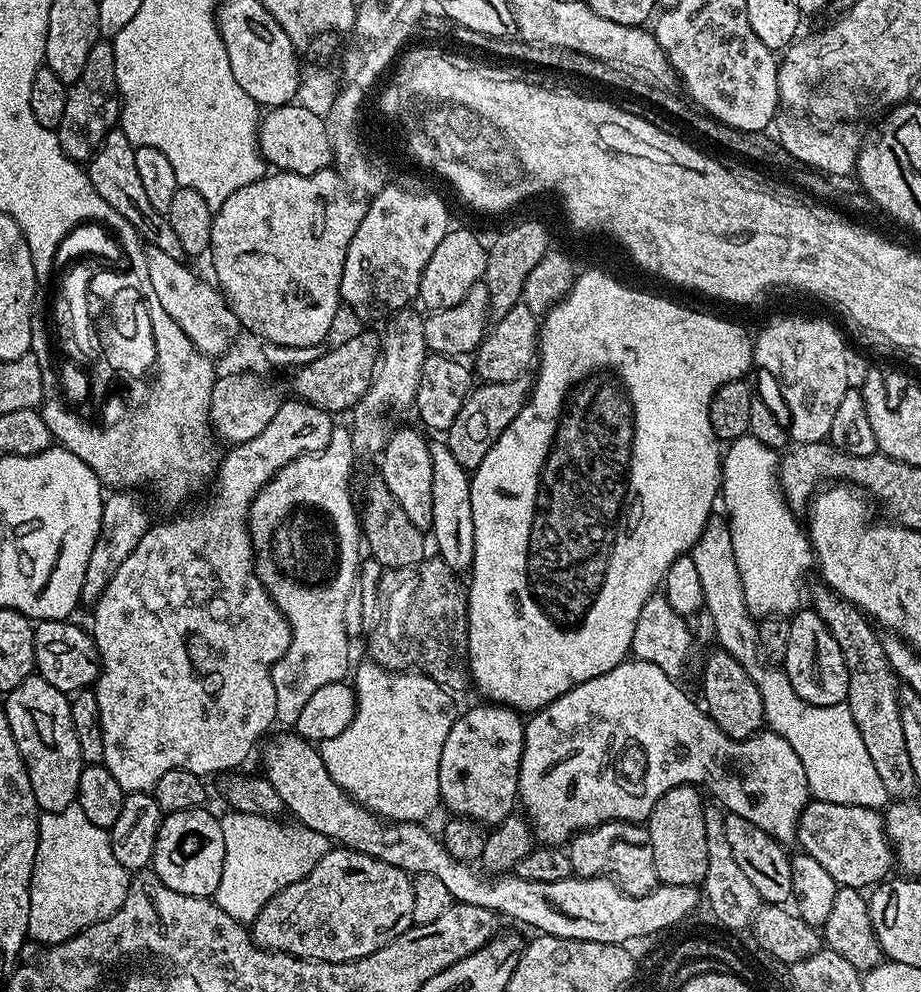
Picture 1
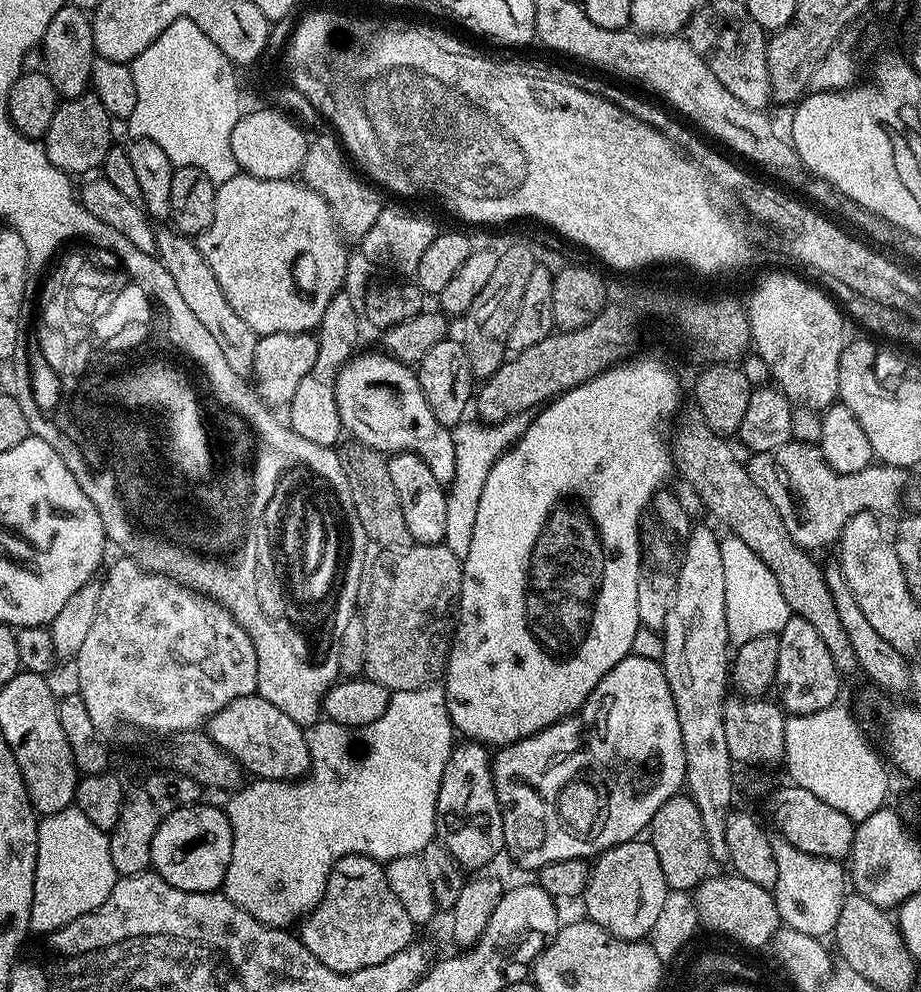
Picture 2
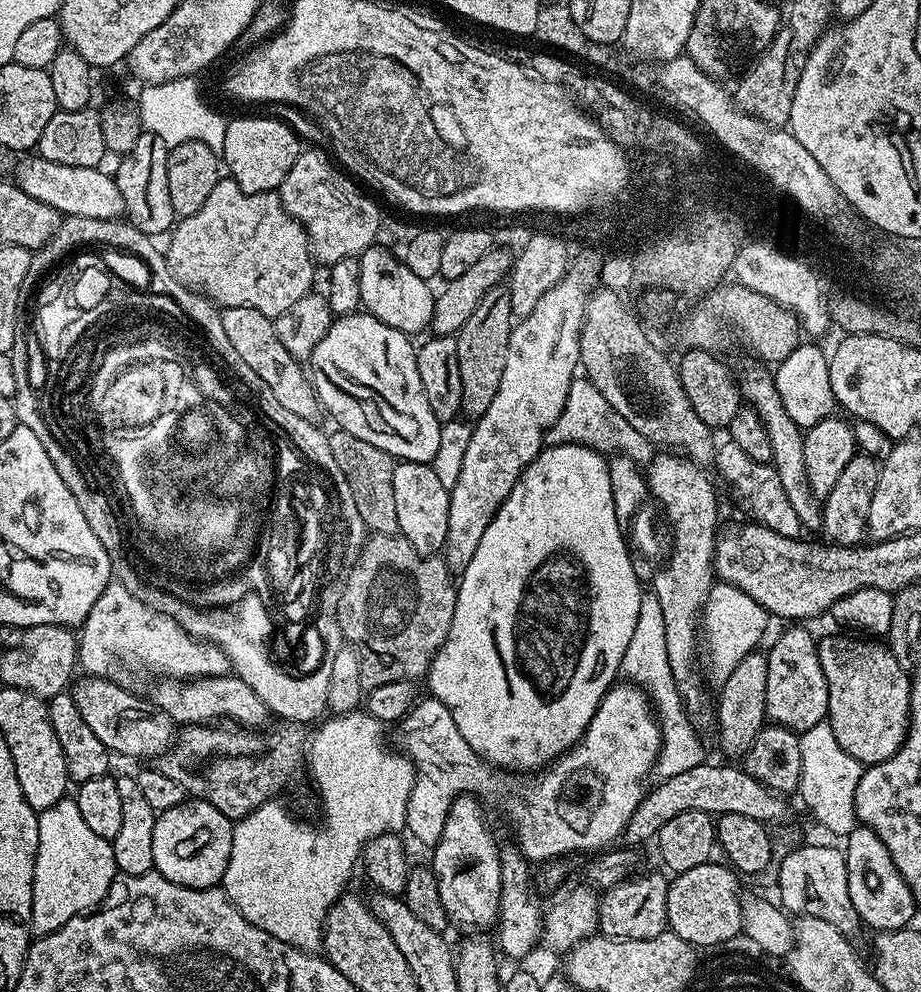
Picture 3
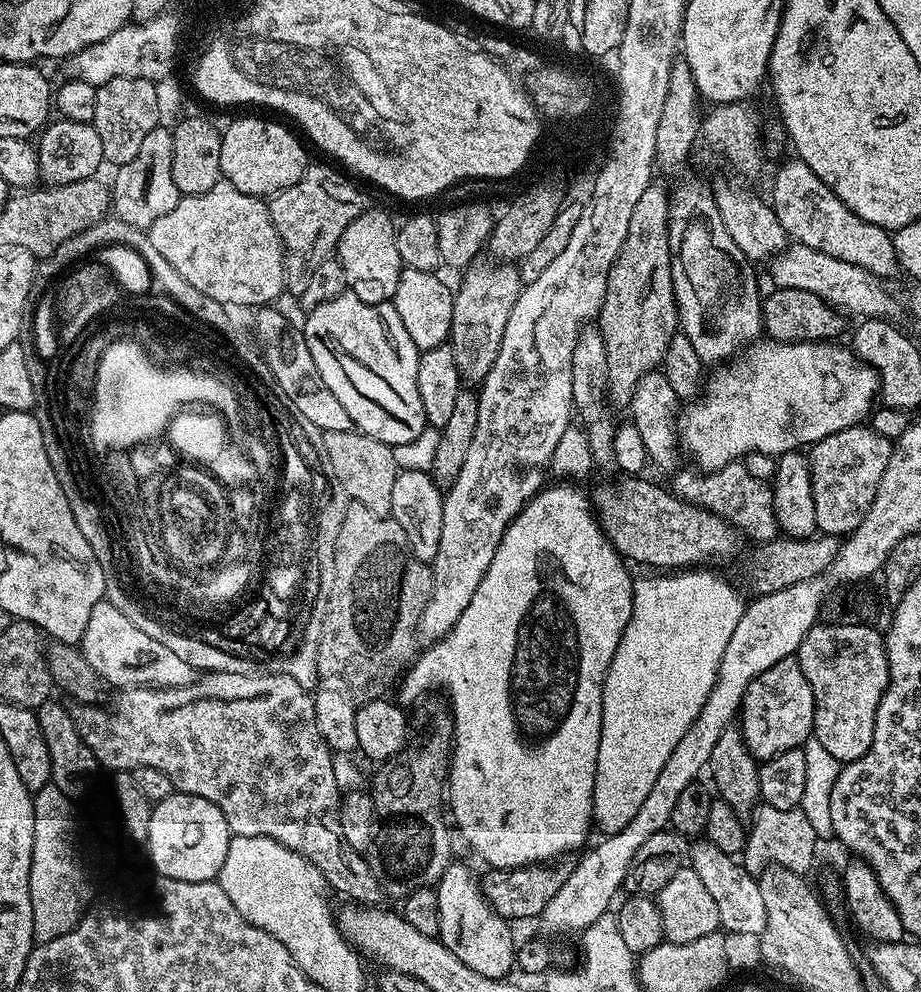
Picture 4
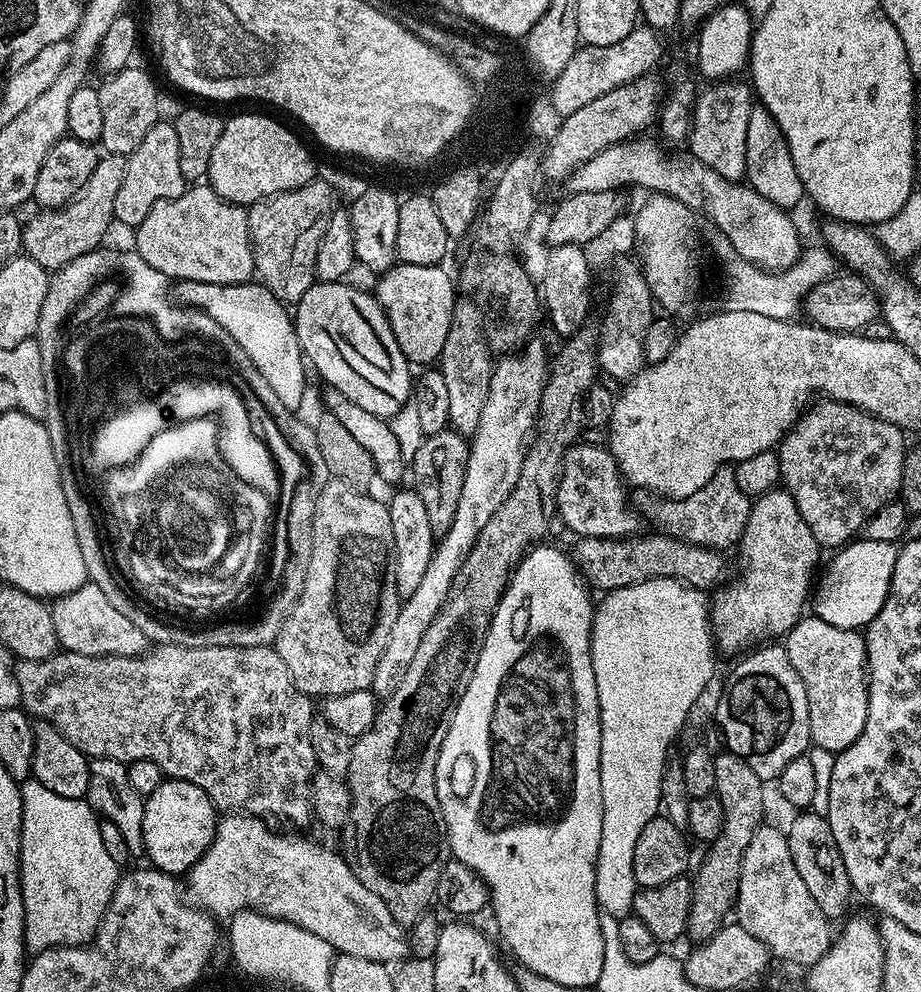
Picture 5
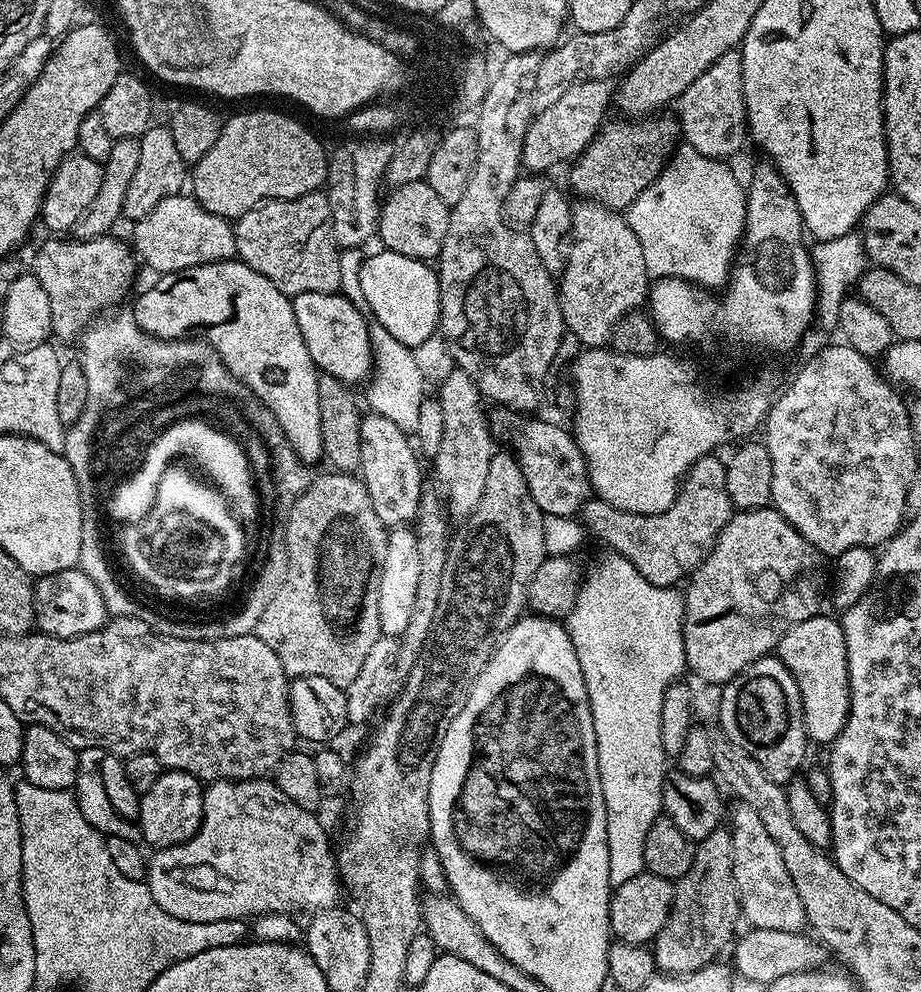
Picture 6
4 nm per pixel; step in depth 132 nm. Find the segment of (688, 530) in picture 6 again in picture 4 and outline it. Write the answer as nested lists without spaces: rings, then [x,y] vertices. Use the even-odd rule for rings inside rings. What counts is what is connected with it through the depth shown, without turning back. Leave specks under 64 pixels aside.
[[[743,463],[727,464],[713,472],[691,470],[692,472],[677,471],[670,488],[687,504],[697,504],[699,508],[713,512],[728,524],[733,524],[745,537],[753,542],[775,540],[778,536],[774,502],[771,487],[765,481],[752,477]]]

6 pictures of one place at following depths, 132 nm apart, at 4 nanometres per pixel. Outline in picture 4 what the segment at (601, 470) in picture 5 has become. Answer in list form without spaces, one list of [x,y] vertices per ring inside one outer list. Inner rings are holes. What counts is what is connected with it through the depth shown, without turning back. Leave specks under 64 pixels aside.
[[[624,478],[620,492],[612,484],[600,484],[590,492],[590,503],[595,511],[600,528],[608,541],[614,545],[625,561],[636,564],[649,564],[652,570],[680,570],[687,566],[704,566],[707,560],[720,564],[723,560],[739,557],[741,533],[733,524],[728,524],[720,516],[697,504],[687,504],[685,500],[673,494],[667,487],[655,488],[644,478]]]

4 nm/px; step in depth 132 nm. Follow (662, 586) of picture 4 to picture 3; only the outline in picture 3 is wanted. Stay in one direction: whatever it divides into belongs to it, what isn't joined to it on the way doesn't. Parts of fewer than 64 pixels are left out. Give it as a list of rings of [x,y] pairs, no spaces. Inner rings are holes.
[[[723,582],[713,583],[708,601],[702,613],[702,640],[708,643],[708,672],[712,675],[713,685],[719,686],[730,678],[730,670],[746,658],[759,644],[768,628],[770,614],[742,590]],[[651,594],[641,595],[638,610],[638,626],[634,626],[634,638],[630,638],[630,646],[626,646],[626,654],[620,663],[620,672],[631,683],[641,687],[648,693],[648,699],[654,705],[654,711],[660,721],[660,756],[656,759],[655,775],[660,780],[670,778],[674,774],[682,774],[682,770],[694,770],[694,766],[705,763],[704,744],[691,724],[690,713],[676,689],[674,674],[670,668],[664,637],[664,619],[662,606],[658,606],[658,598]]]

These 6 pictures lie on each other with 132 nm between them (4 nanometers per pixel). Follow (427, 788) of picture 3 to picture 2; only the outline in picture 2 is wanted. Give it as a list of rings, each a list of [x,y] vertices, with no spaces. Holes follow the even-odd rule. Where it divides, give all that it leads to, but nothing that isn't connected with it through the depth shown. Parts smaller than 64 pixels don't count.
[[[629,655],[618,666],[614,666],[594,686],[592,693],[584,699],[584,705],[573,716],[567,716],[556,724],[551,724],[541,732],[535,732],[512,744],[506,744],[495,749],[492,756],[492,777],[494,790],[498,794],[498,806],[502,810],[502,826],[504,827],[504,847],[507,855],[512,855],[512,860],[520,868],[539,870],[550,862],[563,860],[588,860],[595,858],[608,848],[618,846],[627,840],[635,840],[640,832],[651,825],[654,814],[662,802],[677,795],[685,787],[686,781],[686,750],[682,742],[682,726],[678,724],[678,710],[674,706],[674,698],[670,694],[670,686],[666,682],[664,665],[660,660],[651,660],[641,656]]]

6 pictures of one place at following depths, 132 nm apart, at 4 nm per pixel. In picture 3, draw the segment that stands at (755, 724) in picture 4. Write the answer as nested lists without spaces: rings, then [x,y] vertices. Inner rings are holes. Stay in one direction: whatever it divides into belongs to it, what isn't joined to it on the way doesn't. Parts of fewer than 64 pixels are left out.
[[[788,628],[776,641],[772,644],[772,649],[767,649],[766,655],[768,657],[768,674],[766,678],[766,717],[771,723],[780,724],[784,728],[788,728],[791,732],[802,733],[810,730],[810,726],[818,726],[825,723],[828,715],[828,686],[826,684],[826,674],[822,672],[822,662],[818,658],[818,650],[816,645],[818,643],[817,637],[811,636],[804,628]]]

